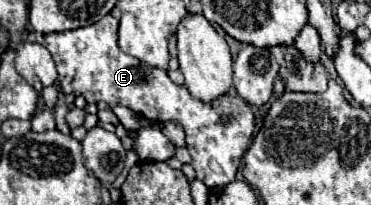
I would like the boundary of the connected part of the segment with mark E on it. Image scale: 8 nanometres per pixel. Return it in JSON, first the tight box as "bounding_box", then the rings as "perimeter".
{"bounding_box":[28,16,254,188],"perimeter":[[[104,16],[96,24],[66,30],[58,34],[30,32],[28,40],[44,46],[58,68],[58,82],[64,94],[72,92],[84,96],[86,102],[106,102],[110,106],[126,106],[136,114],[150,118],[158,124],[176,122],[186,132],[186,146],[192,156],[196,178],[208,188],[226,186],[236,178],[242,156],[252,142],[254,114],[246,100],[240,96],[222,94],[210,104],[194,98],[186,86],[174,84],[166,70],[152,68],[134,56],[128,56],[118,46],[118,20]]]}

